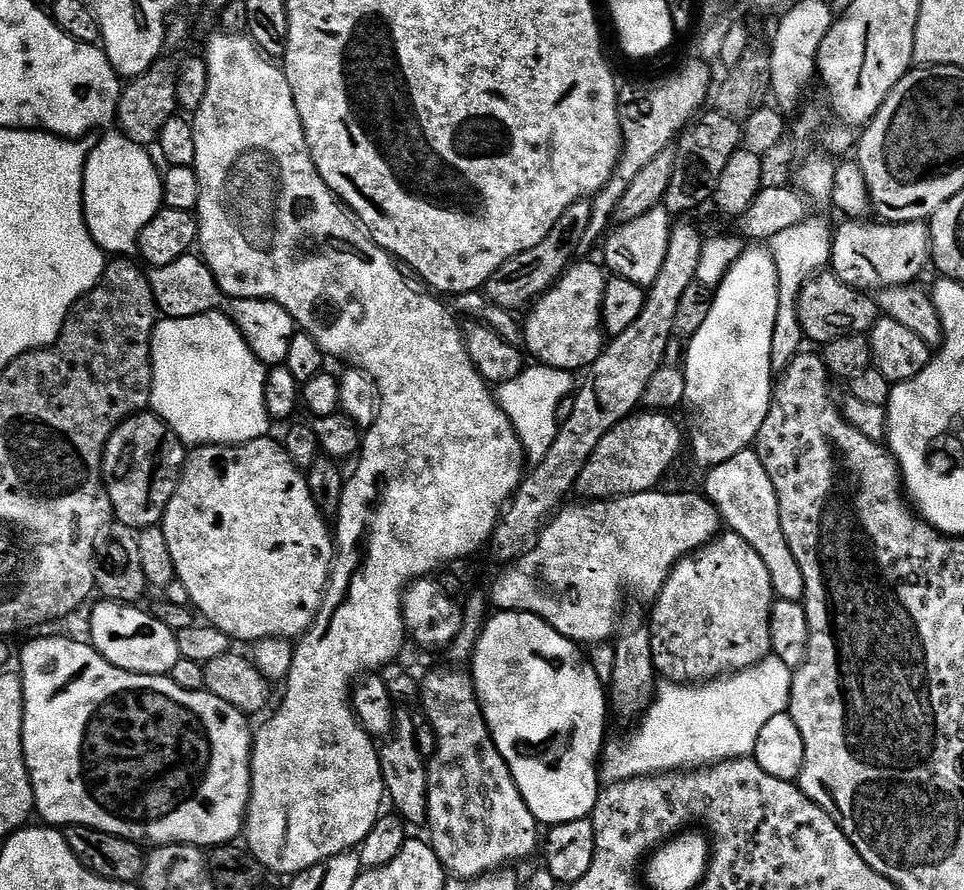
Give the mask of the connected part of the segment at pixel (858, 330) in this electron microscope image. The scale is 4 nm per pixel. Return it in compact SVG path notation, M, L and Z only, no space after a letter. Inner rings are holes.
M831 270L821 271L809 280L800 295L800 321L805 337L819 346L827 346L842 338L868 336L876 326L878 304L867 291L846 286Z

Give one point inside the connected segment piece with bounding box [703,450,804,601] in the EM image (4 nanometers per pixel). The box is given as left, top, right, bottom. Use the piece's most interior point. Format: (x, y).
(740, 489)

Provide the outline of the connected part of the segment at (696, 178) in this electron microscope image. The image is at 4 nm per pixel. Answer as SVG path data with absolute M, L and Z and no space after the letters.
M711 114L701 124L693 123L684 129L679 137L680 149L672 160L672 177L668 192L662 201L669 217L688 218L691 212L711 205L716 198L718 182L722 178L722 170L726 170L726 162L741 147L742 128L739 123L719 114Z

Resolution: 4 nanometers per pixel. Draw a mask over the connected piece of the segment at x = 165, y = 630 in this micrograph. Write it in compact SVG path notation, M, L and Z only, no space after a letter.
M101 599L100 604L93 603L92 617L88 620L88 628L92 631L90 643L106 662L110 662L116 668L121 668L134 674L143 676L168 676L175 670L176 664L181 663L176 633L171 628L166 627L160 621L159 615L143 612L140 606L130 604L117 604L114 600Z

